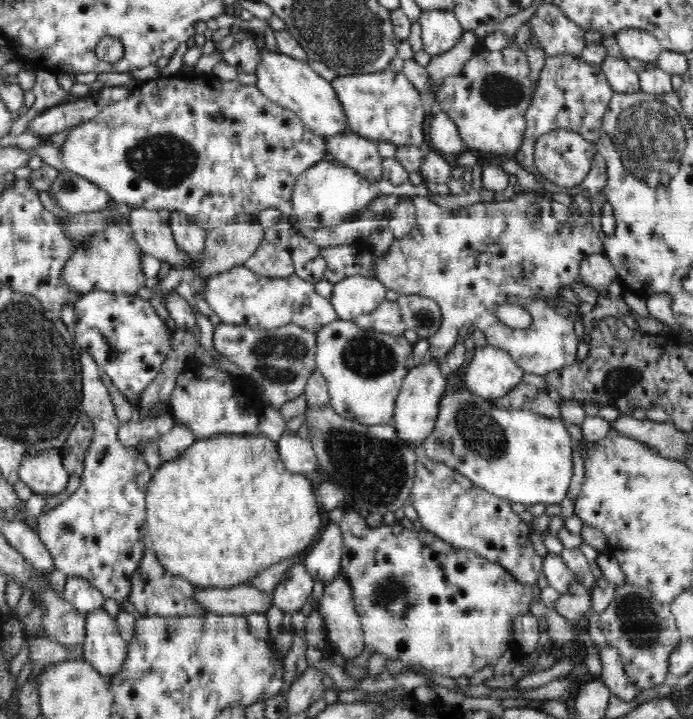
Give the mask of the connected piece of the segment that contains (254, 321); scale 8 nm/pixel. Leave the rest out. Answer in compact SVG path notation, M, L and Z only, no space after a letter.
M244 265L216 274L206 280L204 300L222 323L246 325L254 329L273 329L294 323L318 334L329 322L338 319L329 298L322 298L315 291L315 284L296 275L287 278L260 277Z

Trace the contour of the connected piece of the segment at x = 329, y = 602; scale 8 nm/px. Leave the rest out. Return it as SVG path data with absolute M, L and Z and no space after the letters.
M343 572L323 588L318 612L324 618L328 642L338 660L358 657L365 648L363 630L351 586Z

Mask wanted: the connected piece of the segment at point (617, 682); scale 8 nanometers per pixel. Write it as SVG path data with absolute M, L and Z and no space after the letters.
M606 646L599 647L599 654L602 663L600 680L608 686L612 695L625 702L639 696L639 689L626 677L619 652L615 648Z

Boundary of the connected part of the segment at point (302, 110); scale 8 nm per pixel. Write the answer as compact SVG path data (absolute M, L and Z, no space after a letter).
M262 48L260 66L256 68L256 87L272 102L295 112L302 119L305 128L324 138L348 134L348 121L342 109L342 103L336 96L336 91L328 80L318 75L308 63L308 60L296 59Z

